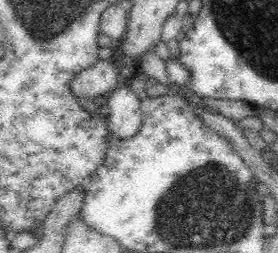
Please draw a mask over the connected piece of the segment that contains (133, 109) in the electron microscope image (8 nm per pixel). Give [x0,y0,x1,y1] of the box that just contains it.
[106,86,141,139]

